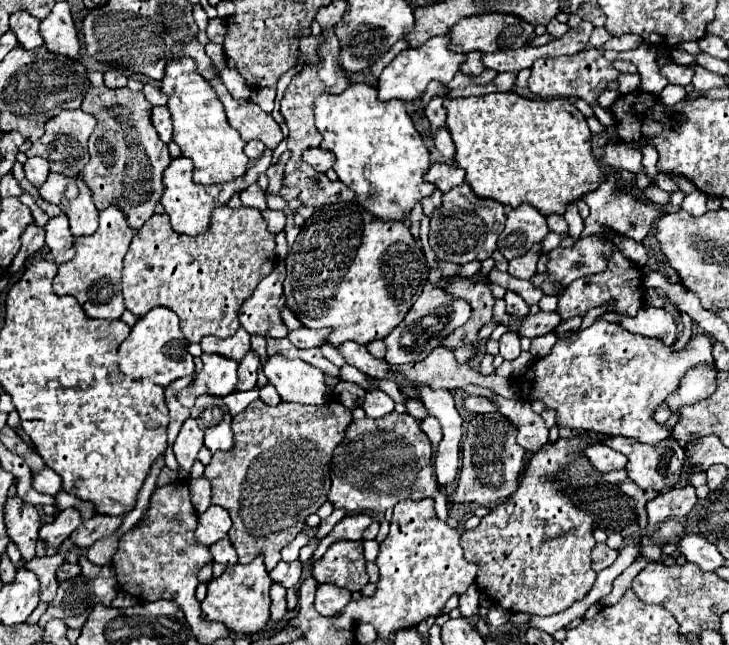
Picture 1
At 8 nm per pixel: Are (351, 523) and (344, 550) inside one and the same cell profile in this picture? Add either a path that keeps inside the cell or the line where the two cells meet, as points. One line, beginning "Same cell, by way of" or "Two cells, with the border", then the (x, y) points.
Two cells, with the border (322, 556), (324, 556), (326, 550), (328, 550), (328, 548), (332, 544), (334, 544), (334, 542), (340, 540), (362, 541)

